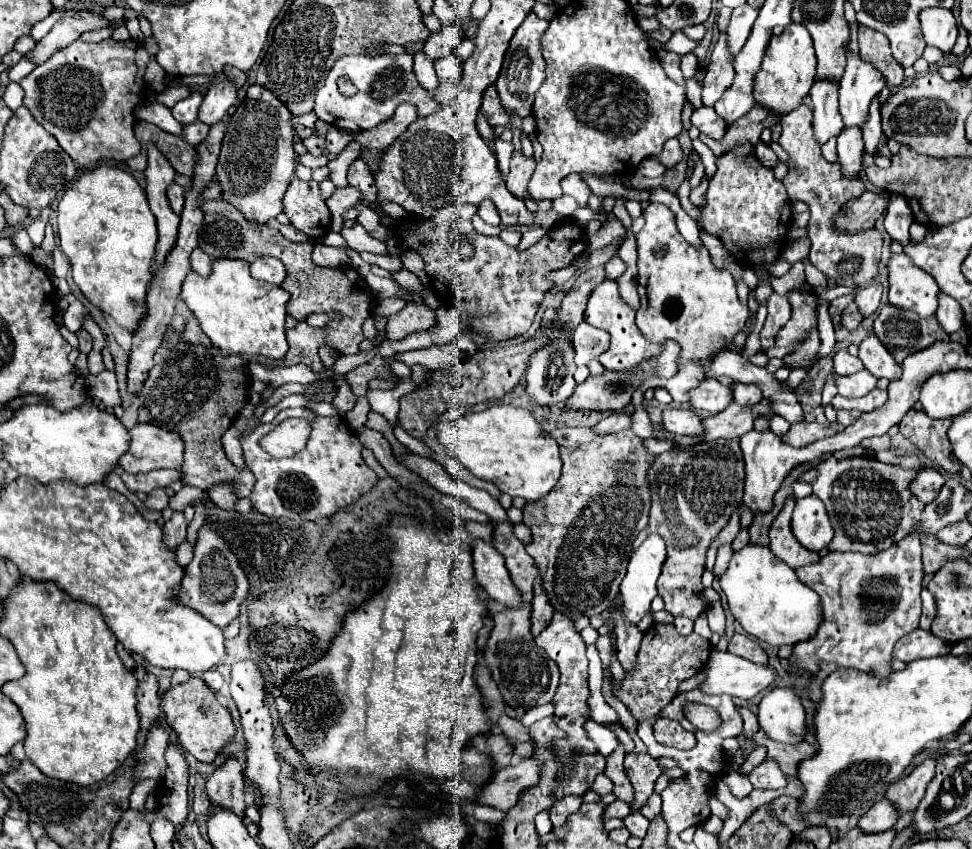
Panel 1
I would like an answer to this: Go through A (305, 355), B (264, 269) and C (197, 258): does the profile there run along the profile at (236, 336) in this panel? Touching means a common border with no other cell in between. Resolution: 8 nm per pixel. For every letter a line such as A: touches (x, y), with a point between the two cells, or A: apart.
A: touches (284, 355)
B: touches (261, 280)
C: touches (204, 276)

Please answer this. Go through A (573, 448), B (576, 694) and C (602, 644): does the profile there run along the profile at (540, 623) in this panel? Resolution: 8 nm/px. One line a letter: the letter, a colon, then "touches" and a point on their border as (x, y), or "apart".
A: touches (547, 595)
B: touches (545, 626)
C: apart

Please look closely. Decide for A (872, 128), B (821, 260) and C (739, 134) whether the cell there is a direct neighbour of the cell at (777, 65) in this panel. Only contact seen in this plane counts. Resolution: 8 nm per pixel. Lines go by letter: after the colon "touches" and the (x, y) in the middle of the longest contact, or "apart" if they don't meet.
A: apart
B: touches (792, 110)
C: touches (768, 110)

